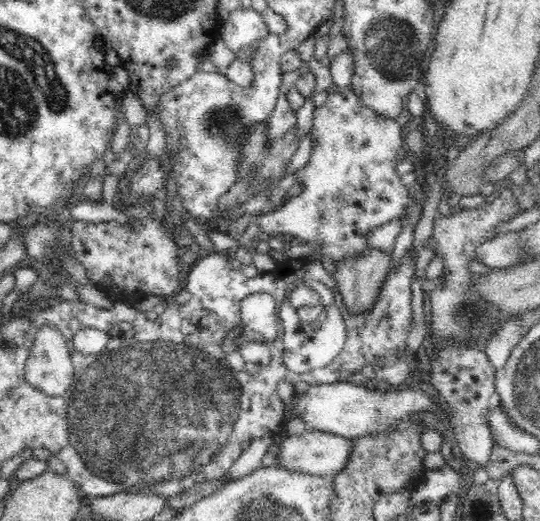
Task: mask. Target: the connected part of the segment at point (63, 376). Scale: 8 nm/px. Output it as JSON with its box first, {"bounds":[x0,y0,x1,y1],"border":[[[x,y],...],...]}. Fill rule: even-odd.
{"bounds":[24,324,74,397],"border":[[[45,324],[37,331],[24,376],[33,387],[51,397],[63,395],[72,385],[74,371],[70,350],[55,325]]]}

